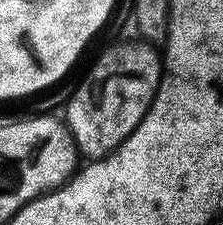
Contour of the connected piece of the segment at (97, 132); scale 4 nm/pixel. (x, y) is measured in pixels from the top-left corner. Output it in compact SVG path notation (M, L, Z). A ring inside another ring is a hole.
M133 39L127 44L106 48L95 58L94 65L79 82L66 108L64 123L74 138L75 148L87 161L101 160L110 152L115 152L126 141L128 134L136 130L158 92L164 71L163 57L159 49L157 52L150 45L153 43Z

